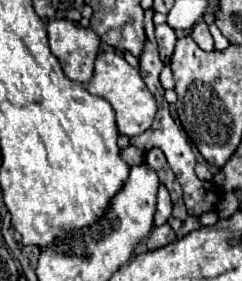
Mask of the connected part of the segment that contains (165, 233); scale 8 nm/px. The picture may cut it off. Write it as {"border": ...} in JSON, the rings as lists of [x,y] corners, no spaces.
{"border":[[[165,223],[165,225],[161,225],[161,227],[153,227],[153,231],[151,231],[149,239],[147,239],[147,247],[149,247],[149,249],[159,249],[159,247],[163,247],[163,245],[175,241],[175,239],[177,239],[175,233],[173,233],[171,227]]]}

